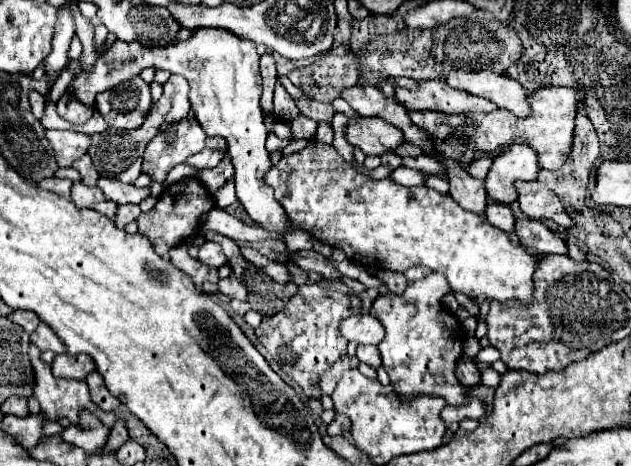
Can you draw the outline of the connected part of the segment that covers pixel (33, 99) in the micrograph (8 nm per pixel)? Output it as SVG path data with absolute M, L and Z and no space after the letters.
M31 92L29 94L29 102L31 102L33 116L39 120L43 116L43 110L45 110L45 96L41 96L39 92Z

